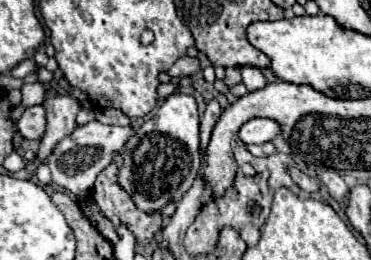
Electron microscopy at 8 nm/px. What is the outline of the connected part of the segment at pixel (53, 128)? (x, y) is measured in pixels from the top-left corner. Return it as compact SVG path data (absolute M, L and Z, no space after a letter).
M48 96L42 104L46 110L46 136L40 140L40 152L38 152L38 164L44 162L44 158L52 152L52 148L76 128L76 114L80 108L92 108L92 104L78 102L72 96Z

